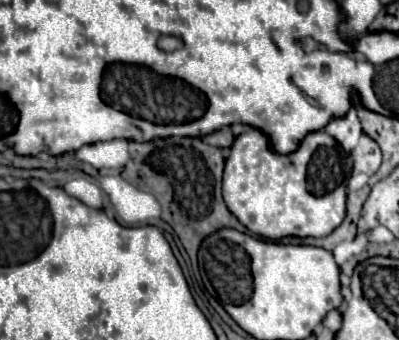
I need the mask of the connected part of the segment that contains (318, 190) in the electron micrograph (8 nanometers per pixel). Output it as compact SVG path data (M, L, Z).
M252 127L230 147L222 185L224 201L238 221L260 237L324 237L346 217L348 171L344 165L338 141L326 131L308 133L294 153L280 155L270 147L270 139Z

